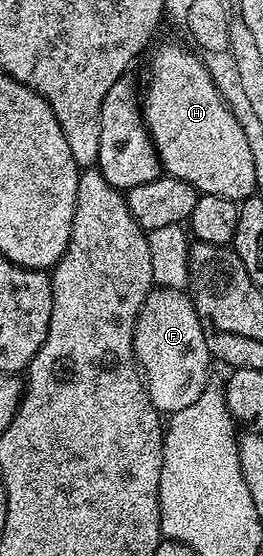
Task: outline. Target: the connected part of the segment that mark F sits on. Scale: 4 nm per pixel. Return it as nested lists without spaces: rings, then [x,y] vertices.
[[[152,287],[135,323],[133,346],[135,362],[147,385],[151,404],[160,414],[185,410],[185,406],[193,406],[193,402],[201,398],[212,375],[213,357],[201,330],[195,303],[186,291]]]

